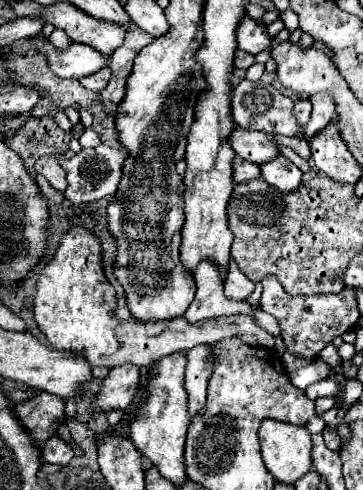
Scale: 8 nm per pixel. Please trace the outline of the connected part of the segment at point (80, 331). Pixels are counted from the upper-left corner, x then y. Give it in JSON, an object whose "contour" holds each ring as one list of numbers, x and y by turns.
{"contour":[[72,228,62,236,54,258,44,266,36,288,34,318,40,332,46,334,52,348,76,352,86,358,90,366,114,368,120,364,136,364,138,368,148,368,152,360,160,360,160,356,168,356,168,352,188,352,198,344,214,344,234,336,248,346,274,348,272,334,262,330,250,314,232,314,198,324,188,324,184,316,143,324,136,320,118,320,114,316,116,292,100,266,100,240,86,228]]}

